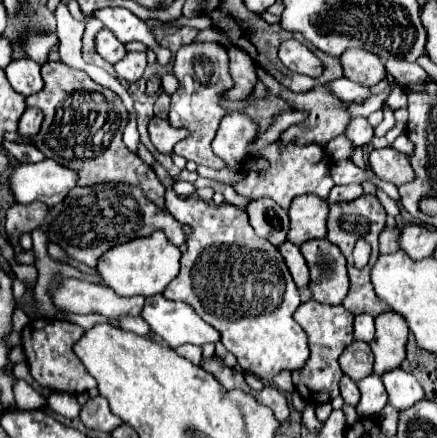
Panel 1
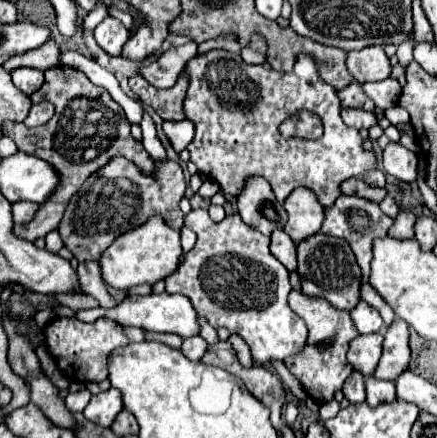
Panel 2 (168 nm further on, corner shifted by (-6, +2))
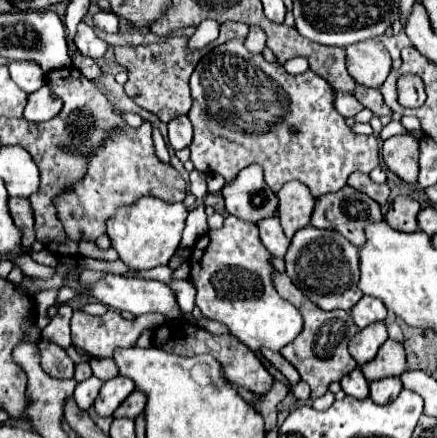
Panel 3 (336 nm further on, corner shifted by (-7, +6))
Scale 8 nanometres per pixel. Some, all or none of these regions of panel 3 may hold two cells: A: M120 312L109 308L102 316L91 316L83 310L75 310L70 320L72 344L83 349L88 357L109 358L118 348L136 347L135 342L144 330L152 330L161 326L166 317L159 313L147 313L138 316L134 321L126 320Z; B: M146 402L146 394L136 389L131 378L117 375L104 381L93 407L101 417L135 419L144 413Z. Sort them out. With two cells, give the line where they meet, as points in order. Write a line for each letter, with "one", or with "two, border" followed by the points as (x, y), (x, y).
A: one
B: two, border (136, 389), (114, 410), (112, 416)

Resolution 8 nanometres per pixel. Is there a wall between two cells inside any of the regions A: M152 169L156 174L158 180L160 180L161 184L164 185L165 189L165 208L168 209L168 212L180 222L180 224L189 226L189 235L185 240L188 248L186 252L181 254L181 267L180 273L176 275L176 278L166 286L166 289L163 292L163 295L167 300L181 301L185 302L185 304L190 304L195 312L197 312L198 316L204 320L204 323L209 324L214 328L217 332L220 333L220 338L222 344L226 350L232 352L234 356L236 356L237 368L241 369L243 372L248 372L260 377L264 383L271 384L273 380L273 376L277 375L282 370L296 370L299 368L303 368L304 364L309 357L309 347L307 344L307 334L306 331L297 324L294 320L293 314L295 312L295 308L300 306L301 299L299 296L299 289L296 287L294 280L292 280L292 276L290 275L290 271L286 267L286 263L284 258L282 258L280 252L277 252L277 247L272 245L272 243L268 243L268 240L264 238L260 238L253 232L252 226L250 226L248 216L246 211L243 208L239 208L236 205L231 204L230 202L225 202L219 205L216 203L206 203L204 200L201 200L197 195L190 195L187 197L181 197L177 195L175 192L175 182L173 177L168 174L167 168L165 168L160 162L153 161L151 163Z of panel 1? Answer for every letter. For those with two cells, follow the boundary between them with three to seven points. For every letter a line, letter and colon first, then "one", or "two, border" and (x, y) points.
A: one

